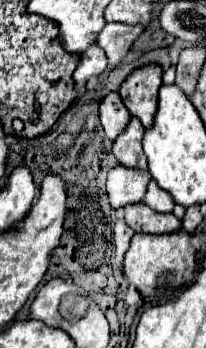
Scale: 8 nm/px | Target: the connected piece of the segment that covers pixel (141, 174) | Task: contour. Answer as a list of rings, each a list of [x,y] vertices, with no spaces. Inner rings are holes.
[[[116,165],[108,173],[108,181],[106,181],[110,205],[114,209],[118,209],[128,203],[142,201],[150,179],[152,179],[152,175],[148,169],[134,169],[134,167]]]

